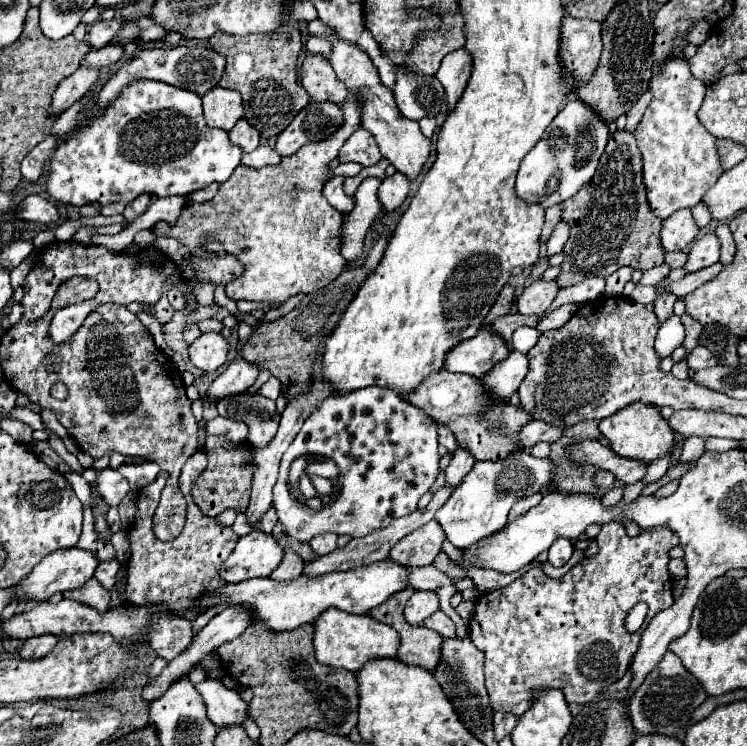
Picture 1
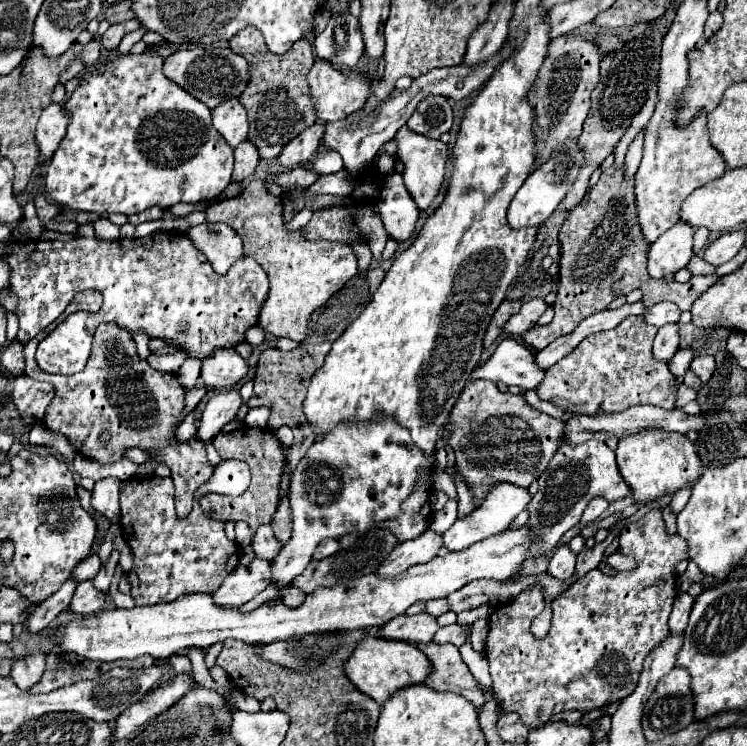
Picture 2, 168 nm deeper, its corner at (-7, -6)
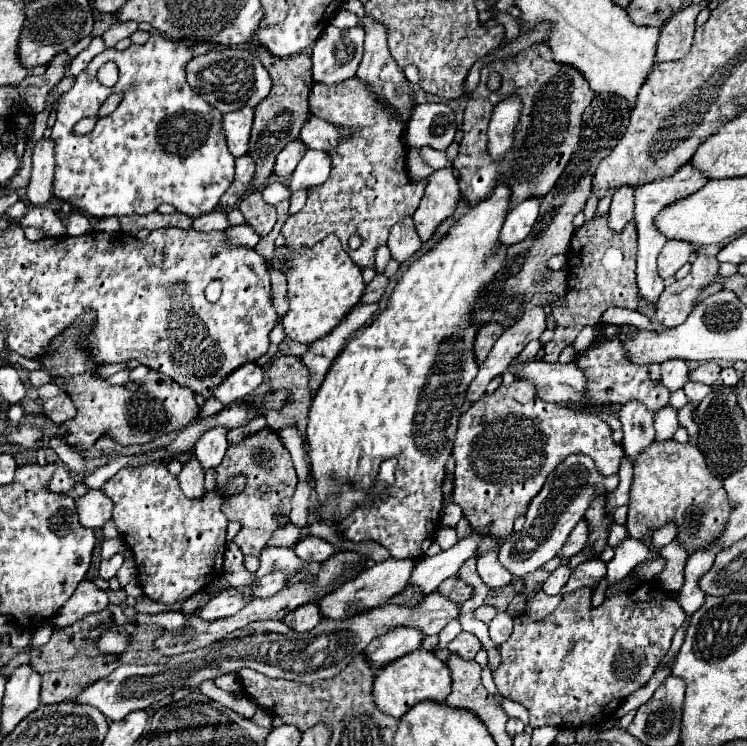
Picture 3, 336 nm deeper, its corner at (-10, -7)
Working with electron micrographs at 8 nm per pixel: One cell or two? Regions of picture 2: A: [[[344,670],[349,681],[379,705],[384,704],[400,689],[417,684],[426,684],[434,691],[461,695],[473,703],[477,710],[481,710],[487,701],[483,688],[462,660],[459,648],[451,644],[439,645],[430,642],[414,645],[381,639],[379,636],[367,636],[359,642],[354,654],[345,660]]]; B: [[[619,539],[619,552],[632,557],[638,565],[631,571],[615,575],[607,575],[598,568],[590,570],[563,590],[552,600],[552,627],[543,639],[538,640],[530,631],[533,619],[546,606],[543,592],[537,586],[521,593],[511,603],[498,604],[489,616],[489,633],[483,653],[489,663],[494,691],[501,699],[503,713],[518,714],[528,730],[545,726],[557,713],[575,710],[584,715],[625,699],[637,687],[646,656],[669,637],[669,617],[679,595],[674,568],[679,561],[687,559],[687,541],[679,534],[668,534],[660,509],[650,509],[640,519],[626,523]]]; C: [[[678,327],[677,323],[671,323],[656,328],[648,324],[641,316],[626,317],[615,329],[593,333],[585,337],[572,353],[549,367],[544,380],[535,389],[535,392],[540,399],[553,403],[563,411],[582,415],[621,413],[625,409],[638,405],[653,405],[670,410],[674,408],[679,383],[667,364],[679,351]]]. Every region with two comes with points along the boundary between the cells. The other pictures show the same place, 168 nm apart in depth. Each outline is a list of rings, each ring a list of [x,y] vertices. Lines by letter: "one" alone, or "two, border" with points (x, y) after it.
A: two, border (417, 645), (432, 664), (431, 672), (426, 678), (425, 683)
B: one
C: two, border (658, 328), (652, 342), (652, 354), (666, 364)

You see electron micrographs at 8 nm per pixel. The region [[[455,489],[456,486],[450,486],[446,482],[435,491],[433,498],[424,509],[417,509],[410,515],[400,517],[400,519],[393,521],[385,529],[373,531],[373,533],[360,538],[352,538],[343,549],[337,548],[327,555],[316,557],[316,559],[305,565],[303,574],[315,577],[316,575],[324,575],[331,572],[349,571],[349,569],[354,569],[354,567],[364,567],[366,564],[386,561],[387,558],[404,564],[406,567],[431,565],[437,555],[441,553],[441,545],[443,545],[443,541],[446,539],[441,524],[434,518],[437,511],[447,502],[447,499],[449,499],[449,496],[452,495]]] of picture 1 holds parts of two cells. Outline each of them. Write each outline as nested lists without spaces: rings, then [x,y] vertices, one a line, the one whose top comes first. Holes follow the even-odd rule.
[[[446,482],[441,488],[435,491],[435,494],[432,496],[433,498],[424,509],[417,509],[410,515],[400,517],[400,519],[393,521],[393,523],[388,525],[388,527],[385,527],[385,529],[373,531],[373,533],[360,538],[352,538],[343,549],[337,548],[335,551],[329,552],[327,555],[316,557],[316,559],[305,565],[303,574],[315,577],[316,575],[349,571],[349,569],[354,569],[354,567],[364,567],[366,564],[386,561],[391,554],[391,549],[396,546],[396,543],[400,541],[400,539],[403,539],[403,537],[406,537],[406,535],[409,535],[409,533],[412,533],[415,529],[425,525],[425,523],[428,523],[431,519],[435,518],[437,511],[439,511],[441,506],[447,502],[447,499],[449,499],[449,496],[452,495],[453,490],[455,489],[456,486],[450,486]]]
[[[431,519],[425,525],[415,529],[396,543],[389,558],[408,567],[431,565],[441,553],[441,545],[446,535],[437,519]]]

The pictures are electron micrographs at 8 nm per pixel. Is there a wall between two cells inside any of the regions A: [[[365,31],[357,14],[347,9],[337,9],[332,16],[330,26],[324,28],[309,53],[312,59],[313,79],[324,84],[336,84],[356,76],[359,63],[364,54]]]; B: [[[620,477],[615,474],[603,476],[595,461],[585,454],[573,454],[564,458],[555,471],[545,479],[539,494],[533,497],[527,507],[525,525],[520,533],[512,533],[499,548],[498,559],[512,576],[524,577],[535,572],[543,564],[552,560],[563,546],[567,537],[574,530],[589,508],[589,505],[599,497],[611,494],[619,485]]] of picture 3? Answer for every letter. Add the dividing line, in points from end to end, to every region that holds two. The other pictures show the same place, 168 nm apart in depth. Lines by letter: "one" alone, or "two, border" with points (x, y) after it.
A: two, border (360, 24), (348, 27), (330, 26)
B: one

